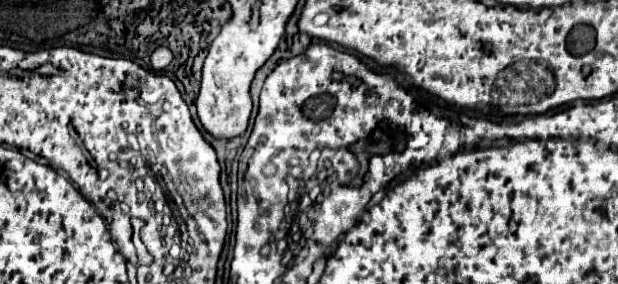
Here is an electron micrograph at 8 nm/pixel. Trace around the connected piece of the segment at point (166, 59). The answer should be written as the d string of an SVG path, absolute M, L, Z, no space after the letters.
M165 46L155 48L153 54L151 54L151 66L153 66L153 70L165 70L169 66L171 58L173 58L173 54L171 54L169 48L165 48Z

